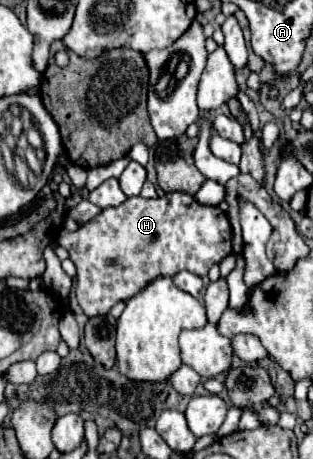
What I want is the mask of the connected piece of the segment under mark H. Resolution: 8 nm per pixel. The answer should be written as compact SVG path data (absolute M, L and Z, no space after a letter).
M172 191L164 197L145 199L130 197L118 207L104 209L98 217L84 223L78 231L60 231L58 243L70 251L70 259L78 269L76 299L88 317L106 315L116 301L126 301L142 291L150 281L158 277L172 277L186 269L198 277L208 275L214 263L220 263L232 253L232 225L220 207L198 205L192 195L182 191Z

